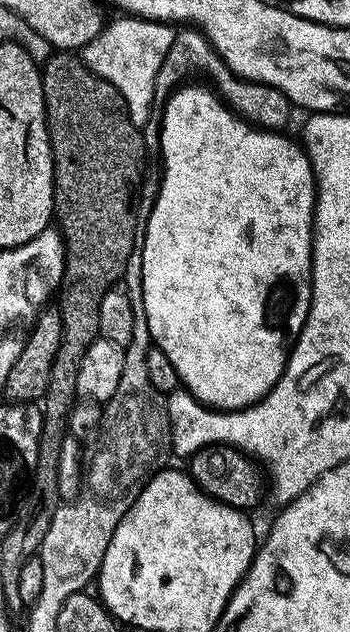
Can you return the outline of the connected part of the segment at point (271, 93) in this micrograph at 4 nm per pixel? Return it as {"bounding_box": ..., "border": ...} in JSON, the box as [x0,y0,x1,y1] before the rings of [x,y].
{"bounding_box":[157,27,295,131],"border":[[[185,27],[174,36],[173,46],[159,71],[157,80],[157,101],[168,103],[177,90],[194,83],[204,83],[207,91],[216,93],[238,117],[244,117],[250,125],[258,129],[281,131],[295,114],[295,106],[285,94],[269,85],[255,85],[252,81],[242,81],[225,66],[225,60],[209,43],[209,38],[196,27]]]}

